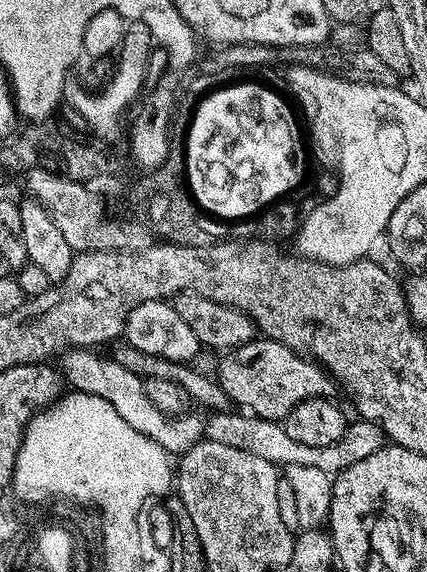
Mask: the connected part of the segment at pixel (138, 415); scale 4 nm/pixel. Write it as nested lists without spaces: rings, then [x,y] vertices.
[[[68,348],[62,353],[63,364],[61,371],[64,381],[74,391],[85,394],[97,394],[97,398],[105,398],[129,426],[135,430],[141,430],[157,446],[161,446],[169,454],[182,454],[190,450],[194,444],[204,439],[204,417],[196,414],[184,414],[181,416],[167,416],[153,402],[149,402],[149,394],[145,394],[143,385],[144,377],[138,376],[133,370],[119,364],[118,359],[106,360],[103,356],[97,356],[97,352],[90,348]]]

